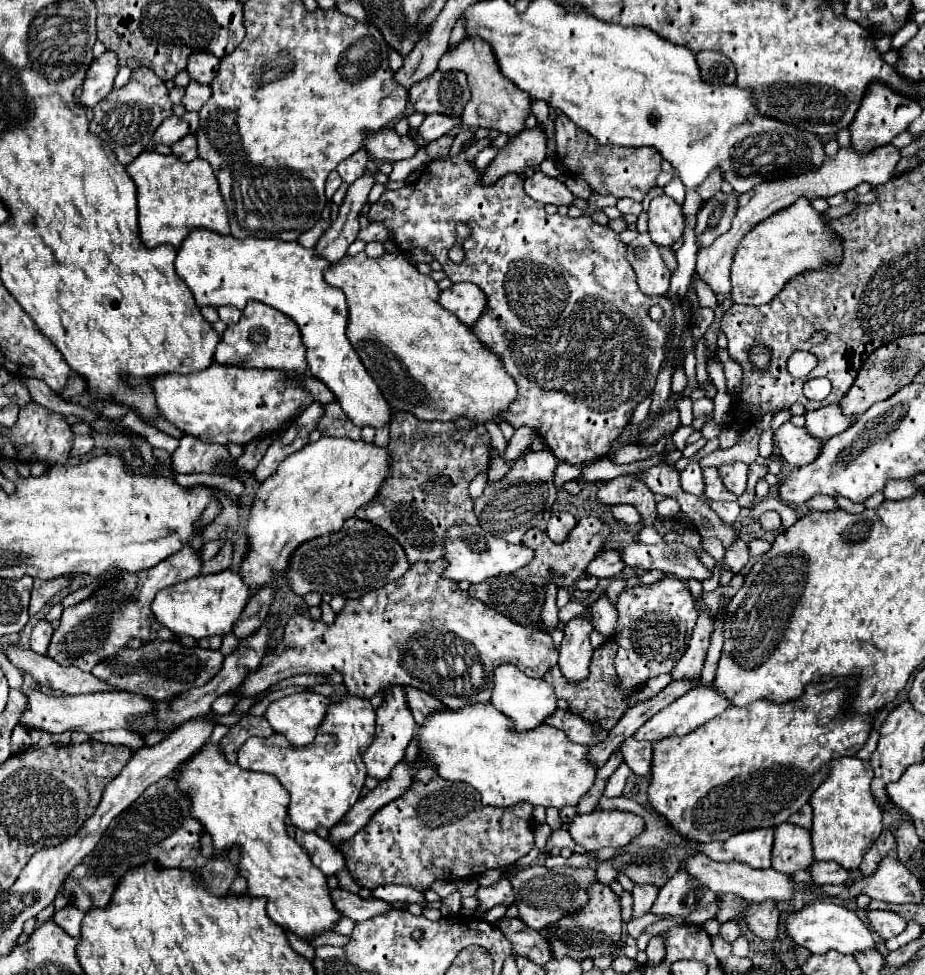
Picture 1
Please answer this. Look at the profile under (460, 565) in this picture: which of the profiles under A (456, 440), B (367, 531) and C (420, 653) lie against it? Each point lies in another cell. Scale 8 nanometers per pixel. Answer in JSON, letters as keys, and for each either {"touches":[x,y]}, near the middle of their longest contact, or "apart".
{"A":{"touches":[448,529]},"B":"apart","C":{"touches":[445,569]}}

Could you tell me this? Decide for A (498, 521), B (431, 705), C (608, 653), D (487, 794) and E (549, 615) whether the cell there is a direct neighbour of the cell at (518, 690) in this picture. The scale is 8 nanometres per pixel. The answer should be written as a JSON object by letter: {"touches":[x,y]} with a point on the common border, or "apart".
{"A":"apart","B":"apart","C":{"touches":[551,685]},"D":{"touches":[514,721]},"E":"apart"}

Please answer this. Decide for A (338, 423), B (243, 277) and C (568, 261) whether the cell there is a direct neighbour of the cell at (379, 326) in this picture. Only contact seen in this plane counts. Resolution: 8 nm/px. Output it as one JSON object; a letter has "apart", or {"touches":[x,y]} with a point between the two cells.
{"A":"apart","B":{"touches":[351,342]},"C":{"touches":[503,365]}}

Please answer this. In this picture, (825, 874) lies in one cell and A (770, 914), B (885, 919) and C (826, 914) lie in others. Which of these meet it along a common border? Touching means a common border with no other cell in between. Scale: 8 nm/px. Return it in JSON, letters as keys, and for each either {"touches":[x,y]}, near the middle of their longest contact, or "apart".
{"A":"apart","B":"apart","C":"apart"}

